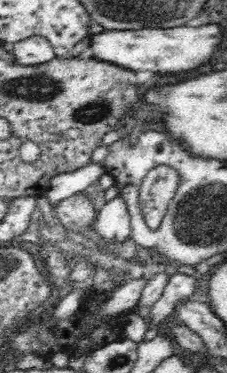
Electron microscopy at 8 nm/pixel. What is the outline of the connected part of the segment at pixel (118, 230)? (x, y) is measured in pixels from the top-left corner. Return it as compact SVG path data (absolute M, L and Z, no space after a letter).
M119 193L102 206L98 212L96 229L106 239L124 240L131 233L131 205Z

